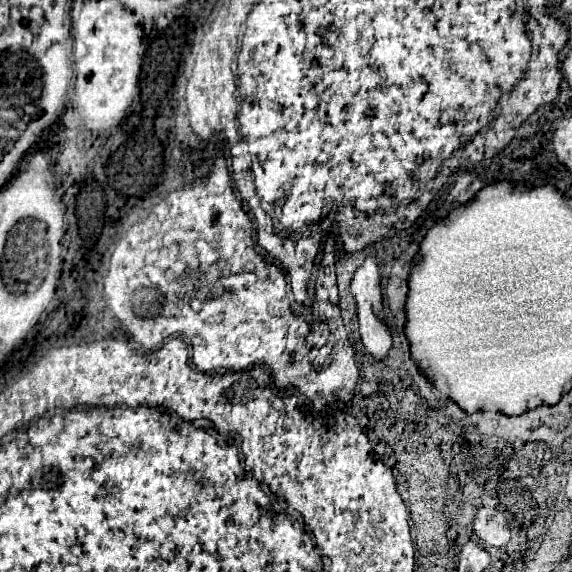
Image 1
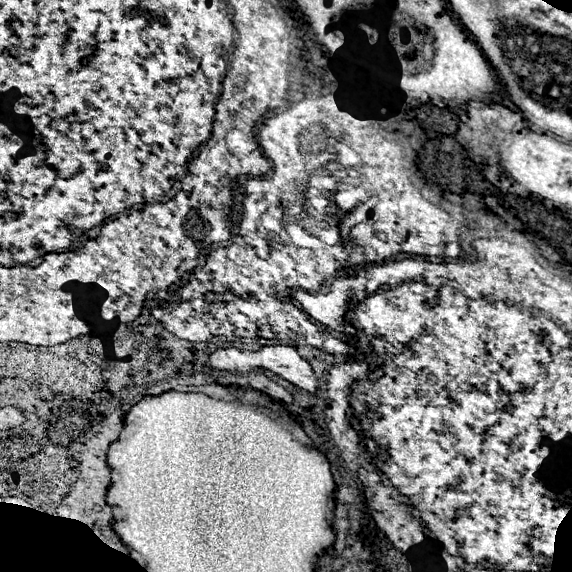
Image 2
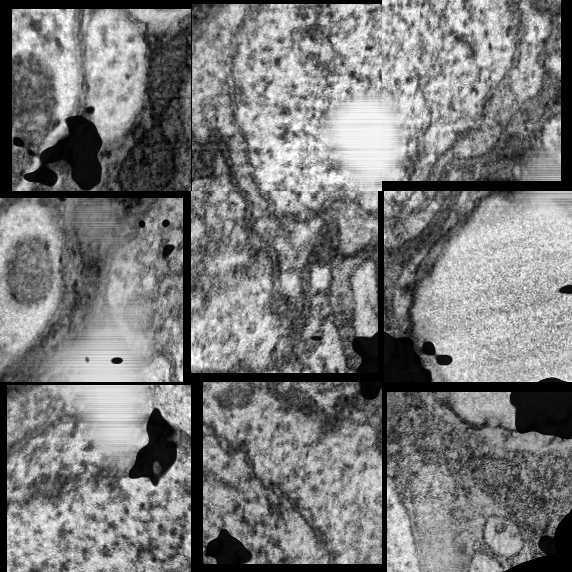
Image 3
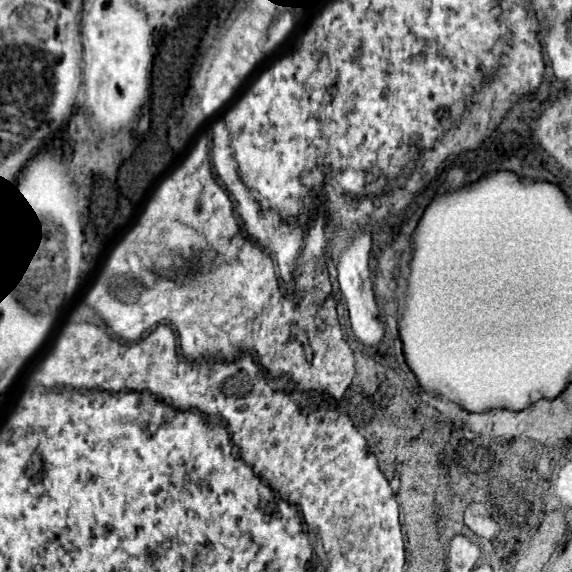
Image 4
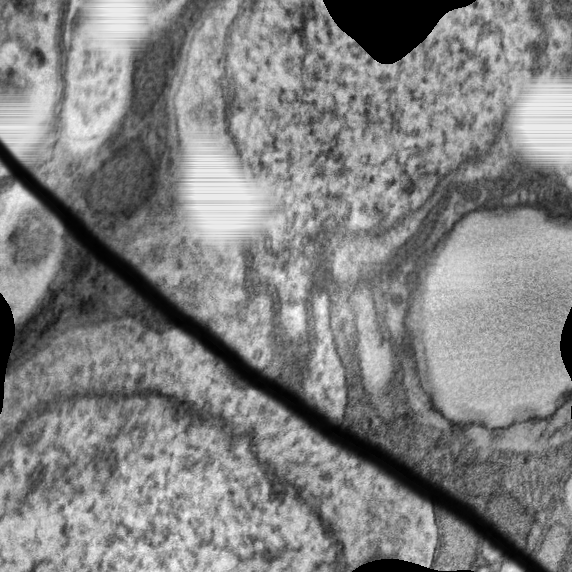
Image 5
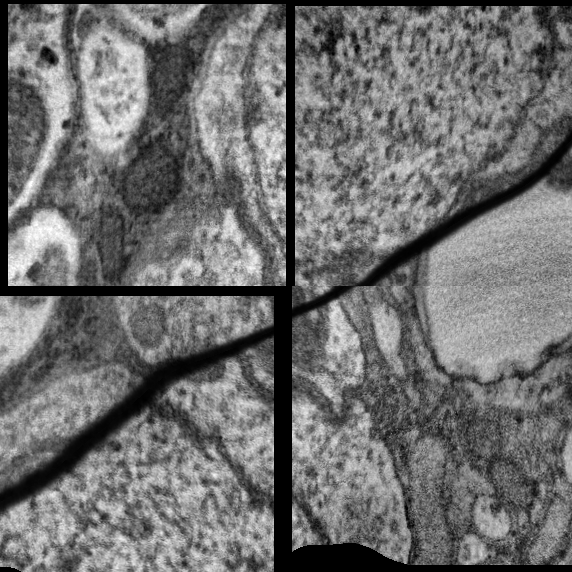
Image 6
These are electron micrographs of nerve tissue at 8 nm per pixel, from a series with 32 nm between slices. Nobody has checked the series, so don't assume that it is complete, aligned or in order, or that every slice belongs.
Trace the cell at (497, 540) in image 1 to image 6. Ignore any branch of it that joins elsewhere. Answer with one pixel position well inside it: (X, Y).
(491, 520)

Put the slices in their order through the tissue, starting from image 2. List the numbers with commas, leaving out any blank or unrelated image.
2, 4, 1, 3, 5, 6

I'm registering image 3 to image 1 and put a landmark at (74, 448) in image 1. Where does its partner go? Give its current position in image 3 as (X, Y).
(81, 453)

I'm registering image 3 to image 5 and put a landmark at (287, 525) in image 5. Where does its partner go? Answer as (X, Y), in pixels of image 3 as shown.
(285, 538)

